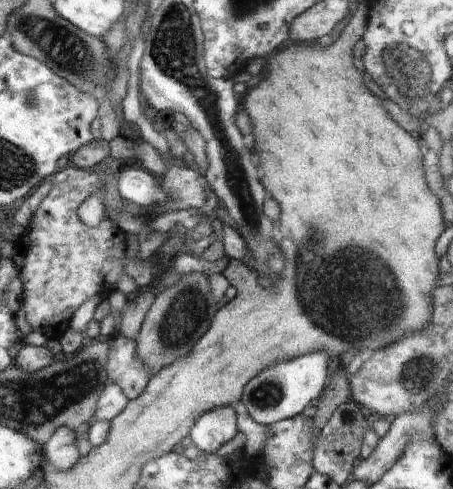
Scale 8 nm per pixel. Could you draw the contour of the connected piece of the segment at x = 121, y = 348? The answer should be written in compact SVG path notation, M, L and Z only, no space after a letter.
M121 332L113 336L109 362L110 381L117 384L127 400L140 396L150 380L151 368L137 355L137 342Z

